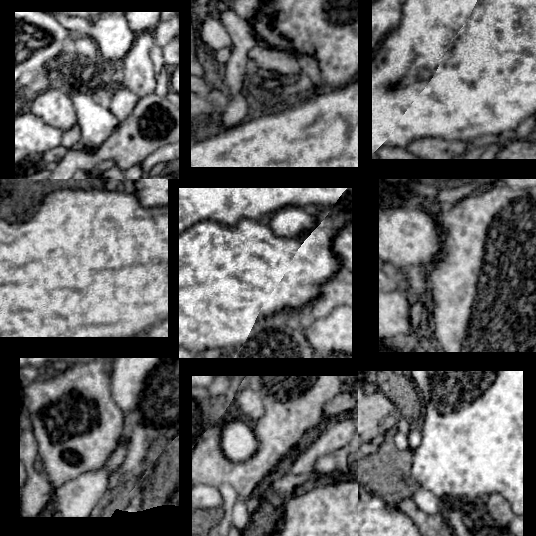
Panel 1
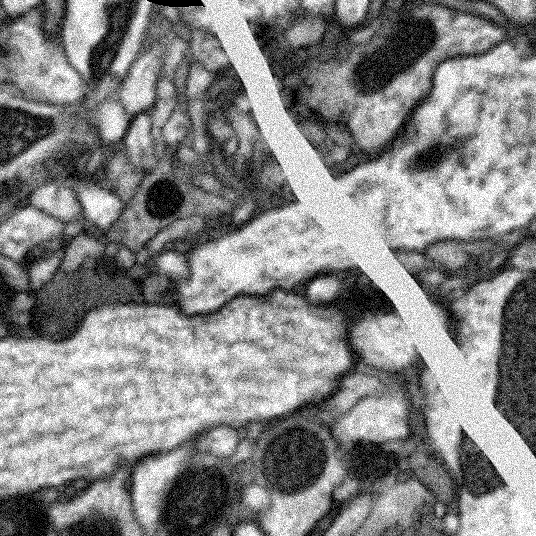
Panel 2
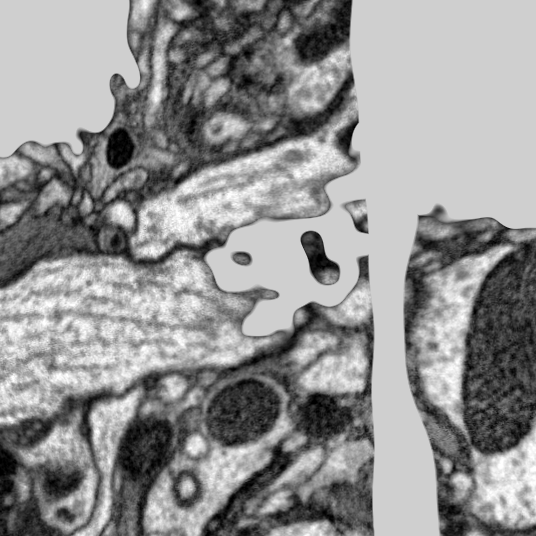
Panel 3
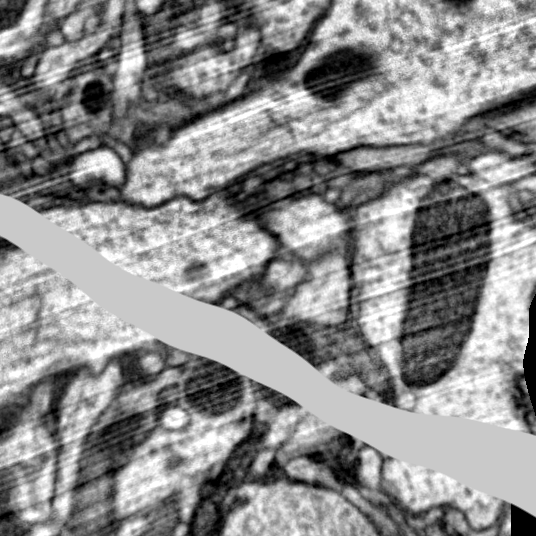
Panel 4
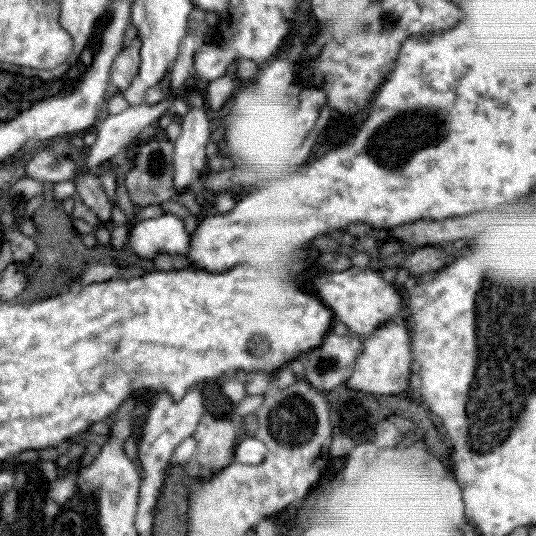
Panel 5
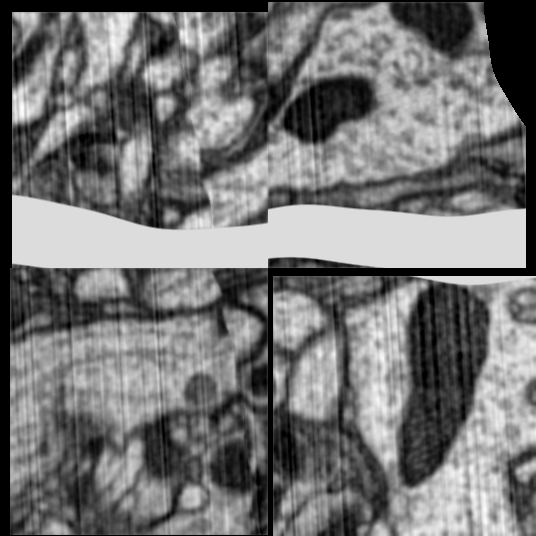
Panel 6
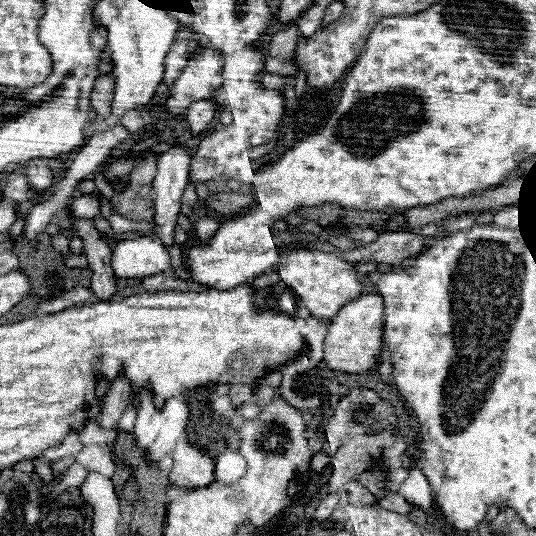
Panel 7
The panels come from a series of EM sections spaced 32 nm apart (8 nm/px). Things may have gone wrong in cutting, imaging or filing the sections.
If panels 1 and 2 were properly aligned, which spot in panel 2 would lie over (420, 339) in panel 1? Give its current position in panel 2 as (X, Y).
(418, 443)

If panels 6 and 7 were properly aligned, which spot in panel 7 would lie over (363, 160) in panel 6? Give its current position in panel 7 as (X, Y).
(412, 178)

